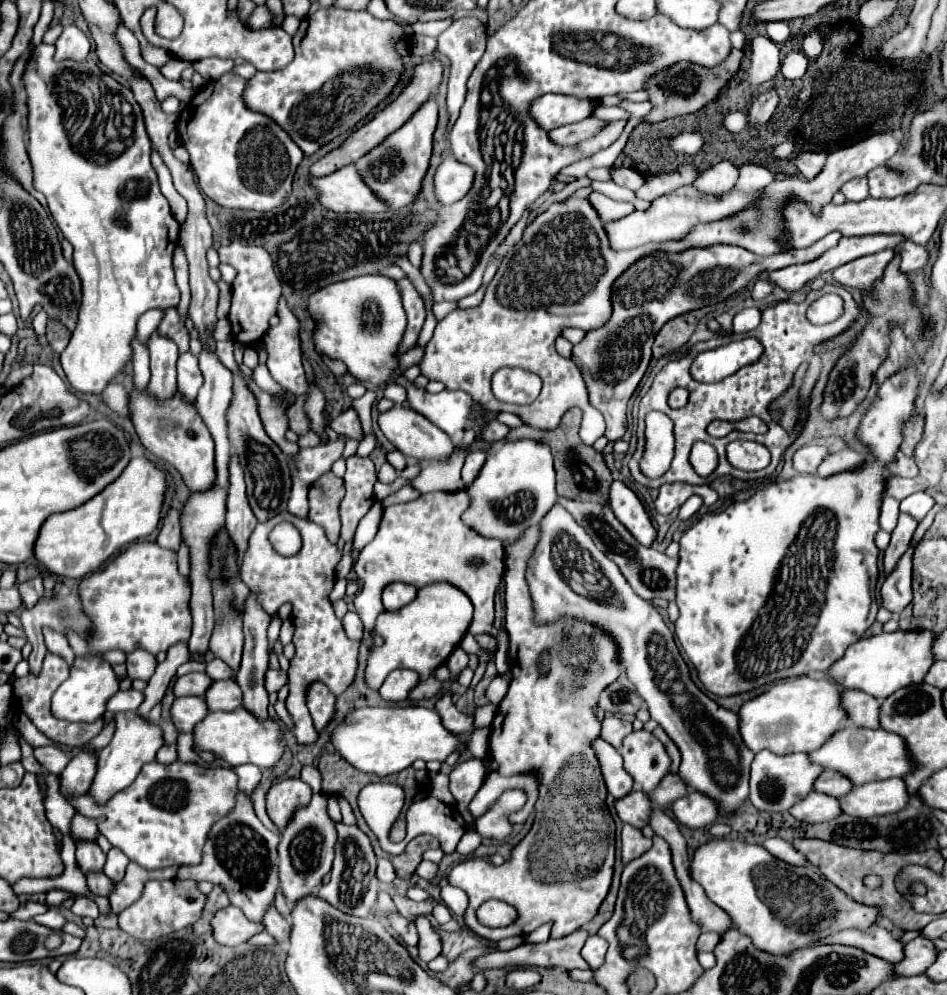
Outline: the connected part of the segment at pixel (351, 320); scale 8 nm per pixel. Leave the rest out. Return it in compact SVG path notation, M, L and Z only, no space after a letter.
M364 275L332 283L310 295L308 311L318 323L314 331L318 353L322 351L332 359L344 361L348 371L360 381L370 381L374 385L388 383L398 365L394 353L406 329L406 313L396 281L380 275Z

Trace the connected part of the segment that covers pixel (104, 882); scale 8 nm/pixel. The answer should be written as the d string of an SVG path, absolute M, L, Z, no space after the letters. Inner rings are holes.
M92 873L86 877L86 885L88 885L88 891L96 897L108 897L112 895L112 881L104 875L104 873Z

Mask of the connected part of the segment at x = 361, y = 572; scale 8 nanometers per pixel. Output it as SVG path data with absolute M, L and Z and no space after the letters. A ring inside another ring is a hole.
M466 491L426 493L416 501L384 509L374 541L360 551L354 563L354 571L362 583L362 591L358 591L354 599L354 607L376 647L384 643L384 639L380 639L380 635L374 631L374 621L384 611L380 595L382 589L394 581L410 583L418 589L434 581L448 581L460 587L476 609L476 615L470 623L470 633L490 633L494 623L494 593L504 575L504 549L500 539L488 539L462 523L460 515L466 509ZM474 559L480 559L480 565L474 565Z

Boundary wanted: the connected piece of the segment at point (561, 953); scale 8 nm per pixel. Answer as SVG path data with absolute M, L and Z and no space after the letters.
M578 929L568 937L562 939L548 939L542 945L524 943L512 951L494 951L478 957L472 967L478 971L484 971L488 967L560 967L564 971L568 969L590 969L588 963L584 963L580 949L584 941L588 939L588 931Z

